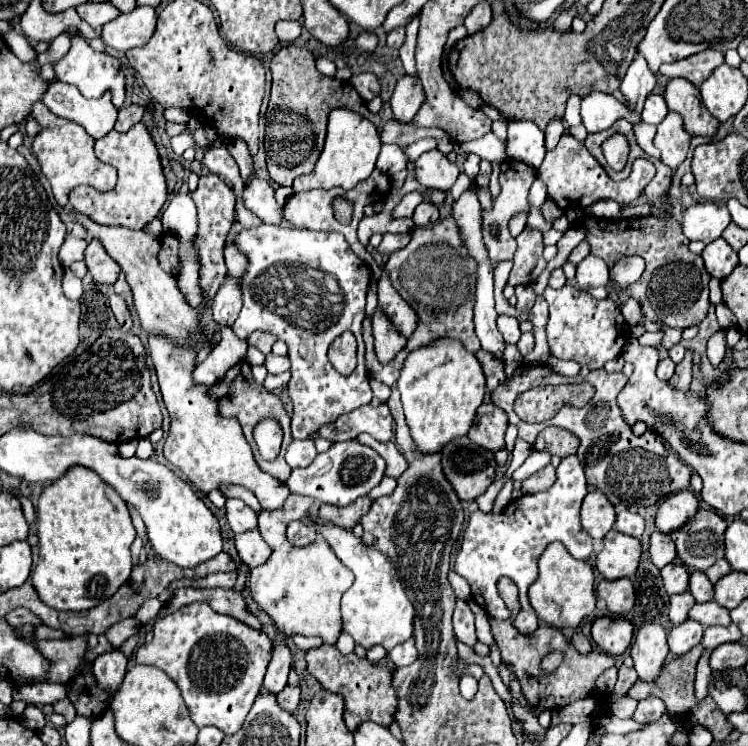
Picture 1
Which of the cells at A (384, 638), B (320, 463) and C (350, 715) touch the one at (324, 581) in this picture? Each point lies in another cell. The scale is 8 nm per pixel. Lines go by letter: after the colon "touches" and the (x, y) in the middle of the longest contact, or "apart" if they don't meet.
A: touches (344, 567)
B: touches (304, 495)
C: touches (329, 643)

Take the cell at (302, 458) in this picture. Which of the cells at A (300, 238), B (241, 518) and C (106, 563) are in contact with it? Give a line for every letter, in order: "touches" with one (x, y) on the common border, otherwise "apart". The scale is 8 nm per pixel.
A: touches (300, 439)
B: apart
C: apart

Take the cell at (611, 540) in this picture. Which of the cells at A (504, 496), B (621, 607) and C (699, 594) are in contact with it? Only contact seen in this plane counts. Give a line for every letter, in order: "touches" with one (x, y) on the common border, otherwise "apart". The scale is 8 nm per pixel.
A: apart
B: touches (617, 578)
C: apart

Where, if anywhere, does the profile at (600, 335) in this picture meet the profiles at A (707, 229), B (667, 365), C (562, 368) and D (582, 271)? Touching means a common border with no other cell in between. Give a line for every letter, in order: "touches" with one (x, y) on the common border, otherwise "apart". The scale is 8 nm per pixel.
A: apart
B: apart
C: touches (566, 359)
D: touches (578, 287)

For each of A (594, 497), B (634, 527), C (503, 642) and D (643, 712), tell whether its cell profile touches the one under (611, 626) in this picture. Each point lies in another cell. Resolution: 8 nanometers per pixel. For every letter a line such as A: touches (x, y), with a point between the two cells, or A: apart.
A: apart
B: apart
C: touches (603, 652)
D: apart

